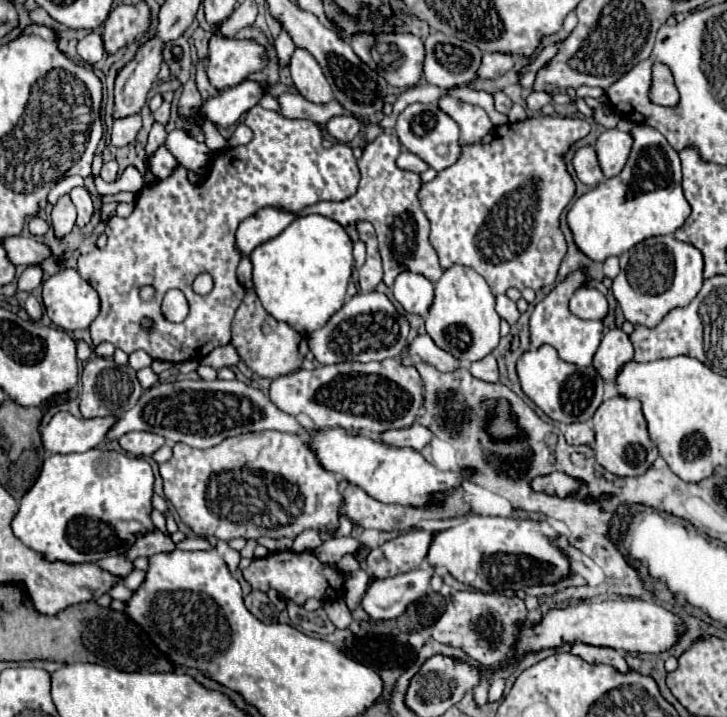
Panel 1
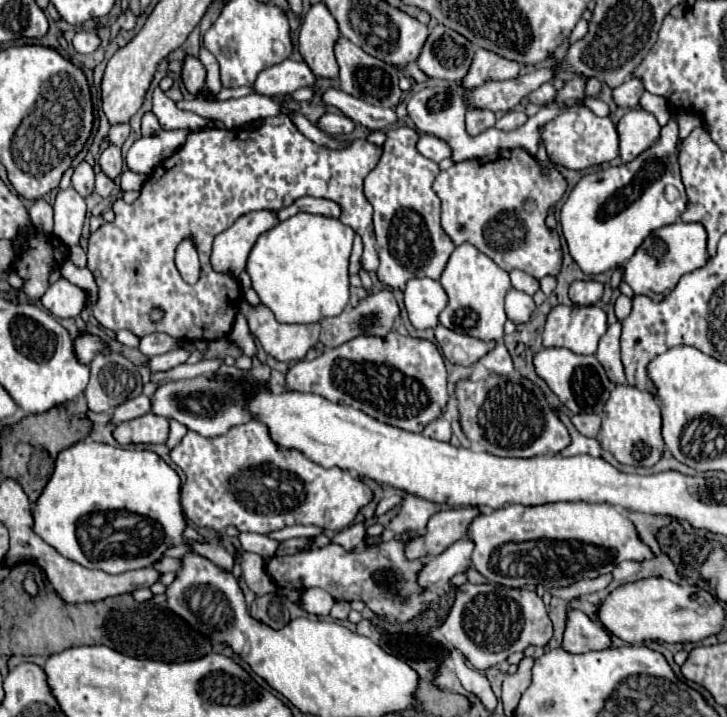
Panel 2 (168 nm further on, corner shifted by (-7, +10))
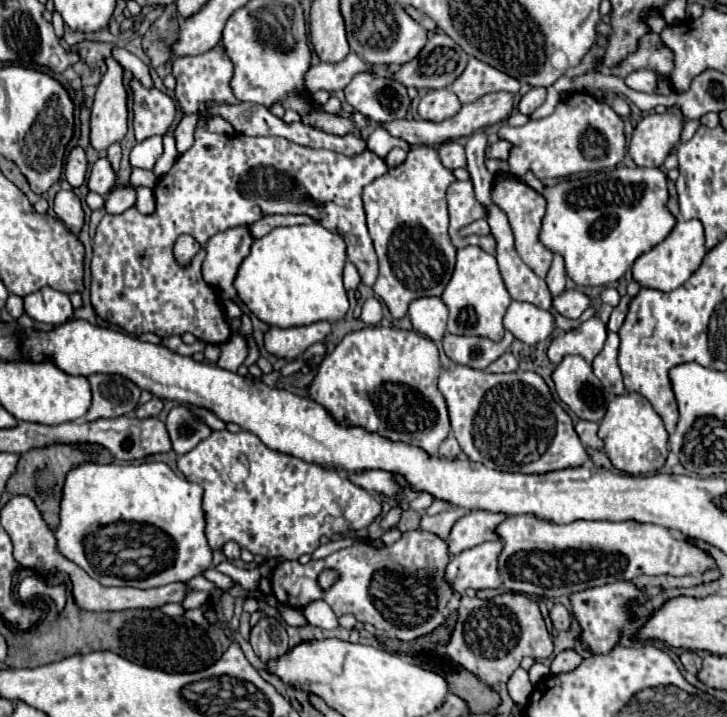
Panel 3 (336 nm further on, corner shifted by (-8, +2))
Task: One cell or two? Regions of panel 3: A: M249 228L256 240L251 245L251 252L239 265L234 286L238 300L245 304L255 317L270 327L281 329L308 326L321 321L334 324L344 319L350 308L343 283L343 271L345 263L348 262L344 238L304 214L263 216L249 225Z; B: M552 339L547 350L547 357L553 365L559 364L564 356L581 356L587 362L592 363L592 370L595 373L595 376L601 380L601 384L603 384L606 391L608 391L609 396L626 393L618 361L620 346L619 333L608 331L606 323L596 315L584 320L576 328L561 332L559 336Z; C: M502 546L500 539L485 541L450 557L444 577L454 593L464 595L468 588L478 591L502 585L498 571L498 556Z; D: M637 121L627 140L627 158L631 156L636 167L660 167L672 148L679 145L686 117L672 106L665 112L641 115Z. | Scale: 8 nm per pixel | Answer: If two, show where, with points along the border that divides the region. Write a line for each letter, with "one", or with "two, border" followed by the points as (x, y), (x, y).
A: two, border (317, 223), (273, 227), (256, 239)
B: two, border (608, 331), (603, 347), (592, 359), (592, 362)
C: one
D: one

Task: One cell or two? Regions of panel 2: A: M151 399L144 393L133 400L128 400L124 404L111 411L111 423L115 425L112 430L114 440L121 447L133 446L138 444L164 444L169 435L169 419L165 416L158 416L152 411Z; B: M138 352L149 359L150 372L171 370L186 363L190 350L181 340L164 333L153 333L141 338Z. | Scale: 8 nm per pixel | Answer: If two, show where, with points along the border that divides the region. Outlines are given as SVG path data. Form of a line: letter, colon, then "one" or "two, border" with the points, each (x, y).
A: two, border (151, 411), (132, 418), (114, 424)
B: two, border (180, 344), (178, 347), (165, 353), (148, 358)

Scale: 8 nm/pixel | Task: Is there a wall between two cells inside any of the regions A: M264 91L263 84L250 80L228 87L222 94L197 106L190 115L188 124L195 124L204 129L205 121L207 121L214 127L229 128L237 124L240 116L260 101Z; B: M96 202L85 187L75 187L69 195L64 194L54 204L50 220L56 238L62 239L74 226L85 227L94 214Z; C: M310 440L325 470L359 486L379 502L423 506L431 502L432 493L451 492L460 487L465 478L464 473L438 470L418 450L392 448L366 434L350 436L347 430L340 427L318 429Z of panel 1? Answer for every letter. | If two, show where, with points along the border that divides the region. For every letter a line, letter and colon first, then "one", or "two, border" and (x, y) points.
A: one
B: two, border (69, 195), (76, 211), (76, 224)
C: one

